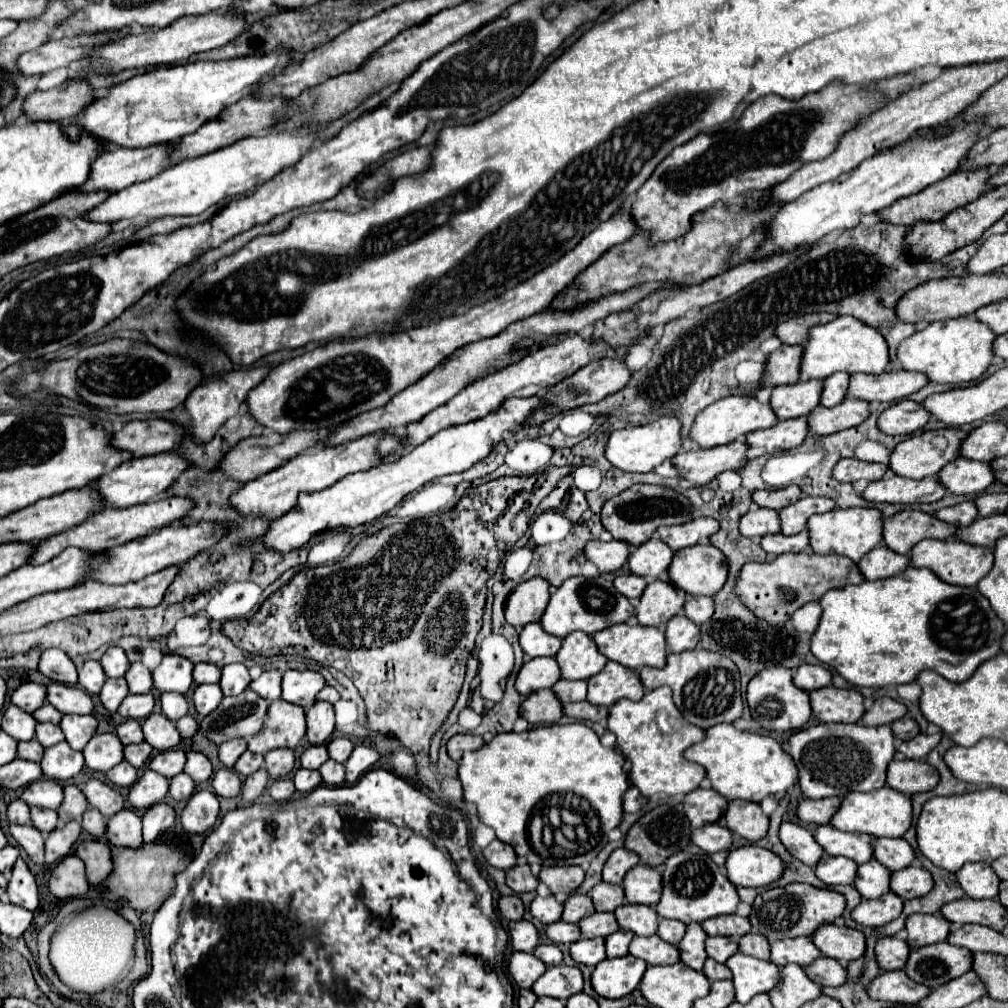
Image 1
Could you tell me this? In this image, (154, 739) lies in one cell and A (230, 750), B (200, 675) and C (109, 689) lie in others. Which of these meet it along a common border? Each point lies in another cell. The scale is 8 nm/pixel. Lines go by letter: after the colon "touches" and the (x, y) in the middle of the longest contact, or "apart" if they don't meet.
A: apart
B: apart
C: apart

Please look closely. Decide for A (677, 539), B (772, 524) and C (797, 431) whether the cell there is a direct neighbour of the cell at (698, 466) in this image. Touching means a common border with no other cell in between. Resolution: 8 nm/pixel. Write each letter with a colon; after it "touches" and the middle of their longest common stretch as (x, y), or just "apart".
A: apart
B: apart
C: touches (745, 443)

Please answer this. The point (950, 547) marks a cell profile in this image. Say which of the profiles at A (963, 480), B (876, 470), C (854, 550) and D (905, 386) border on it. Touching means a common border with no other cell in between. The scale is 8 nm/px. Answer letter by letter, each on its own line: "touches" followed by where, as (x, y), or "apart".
A: apart
B: apart
C: apart
D: apart

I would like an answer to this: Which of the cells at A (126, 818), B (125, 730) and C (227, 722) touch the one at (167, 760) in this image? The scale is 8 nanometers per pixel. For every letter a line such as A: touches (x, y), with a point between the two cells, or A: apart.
A: apart
B: apart
C: apart

